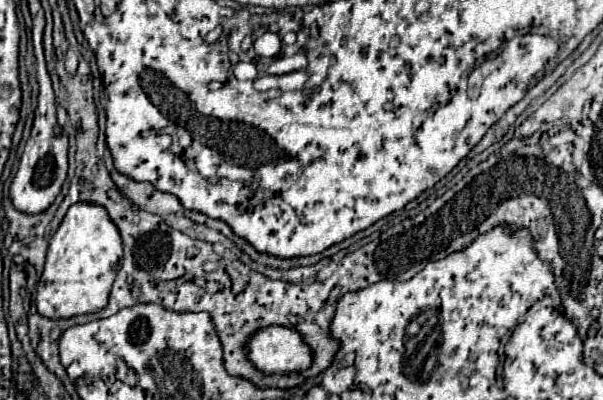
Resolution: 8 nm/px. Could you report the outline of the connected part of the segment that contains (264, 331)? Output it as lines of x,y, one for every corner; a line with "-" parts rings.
269,325
269,327
259,327
251,339
243,345
247,351
247,359
255,365
265,375
283,375
283,373
299,373
311,367
313,363
313,353
309,345
305,343
303,335
295,331
293,327
283,327
283,325

